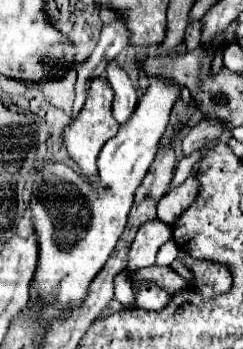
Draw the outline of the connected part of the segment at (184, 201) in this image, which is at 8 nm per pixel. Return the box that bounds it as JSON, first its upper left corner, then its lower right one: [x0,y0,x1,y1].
[158,176,199,223]

